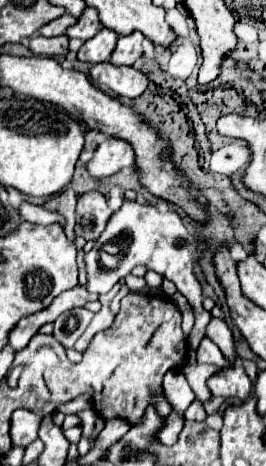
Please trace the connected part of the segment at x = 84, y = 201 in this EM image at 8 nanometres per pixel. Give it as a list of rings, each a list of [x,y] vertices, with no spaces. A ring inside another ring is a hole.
[[[88,191],[78,197],[76,205],[76,235],[86,241],[96,241],[104,231],[112,209],[100,191]]]

